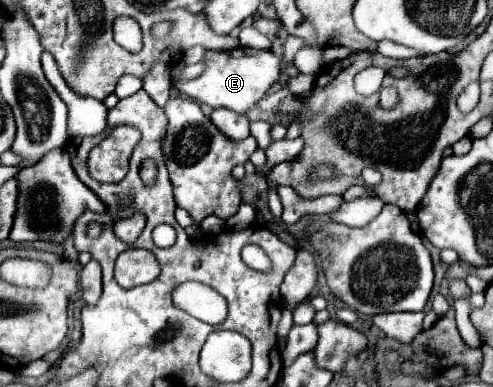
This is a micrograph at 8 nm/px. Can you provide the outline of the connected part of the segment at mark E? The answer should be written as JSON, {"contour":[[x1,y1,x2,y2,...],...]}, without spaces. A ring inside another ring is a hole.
{"contour":[[234,48,228,52,208,50,203,58,206,61,206,70,192,80,182,80,180,74,184,70,184,62,178,62,170,68,174,88,180,94,186,94,202,104,216,108,230,108,234,112,246,112,254,104,260,102,260,98,266,94,266,90,276,82,280,76,280,58,274,56,270,50,250,50,250,48]]}

